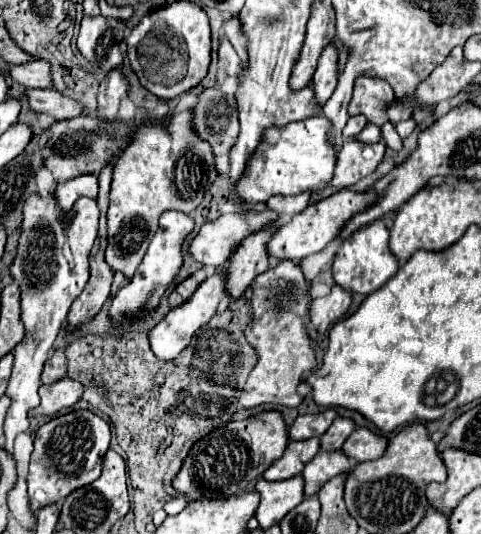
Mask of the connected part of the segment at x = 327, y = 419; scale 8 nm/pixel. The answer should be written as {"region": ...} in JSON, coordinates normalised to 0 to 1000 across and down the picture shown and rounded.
{"region":[[[680,764],[663,775],[634,775],[622,779],[609,798],[601,801],[605,824],[634,824],[634,820],[651,820],[651,816],[667,816],[684,805],[684,798],[692,794],[692,787],[701,783],[701,768]]]}

